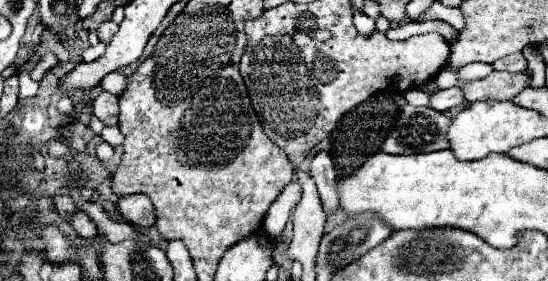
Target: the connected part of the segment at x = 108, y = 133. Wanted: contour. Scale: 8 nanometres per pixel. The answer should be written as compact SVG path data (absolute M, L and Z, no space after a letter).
M109 126L109 128L103 128L103 132L101 132L101 138L105 140L105 142L109 142L111 146L119 146L121 142L123 142L123 134L119 132L119 128L117 126Z

